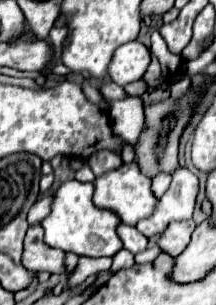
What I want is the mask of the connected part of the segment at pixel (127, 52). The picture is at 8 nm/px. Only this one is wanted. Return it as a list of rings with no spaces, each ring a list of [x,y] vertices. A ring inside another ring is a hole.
[[[133,40],[115,50],[115,56],[109,64],[109,76],[115,84],[127,86],[131,82],[141,80],[149,64],[151,64],[151,50],[145,44]]]

